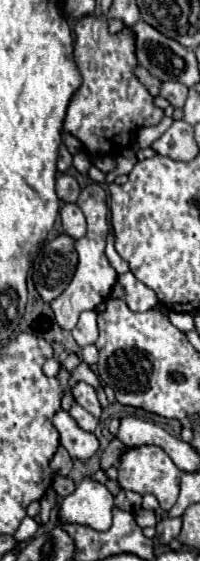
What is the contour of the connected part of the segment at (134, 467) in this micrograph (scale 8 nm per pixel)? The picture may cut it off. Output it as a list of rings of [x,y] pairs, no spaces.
[[[141,445],[141,447],[129,449],[127,453],[121,455],[121,463],[119,463],[117,471],[119,471],[117,481],[123,489],[139,493],[139,495],[147,495],[147,493],[155,495],[165,511],[169,511],[175,505],[177,495],[179,495],[179,475],[181,475],[181,471],[177,469],[177,465],[171,461],[171,457],[161,447]]]

